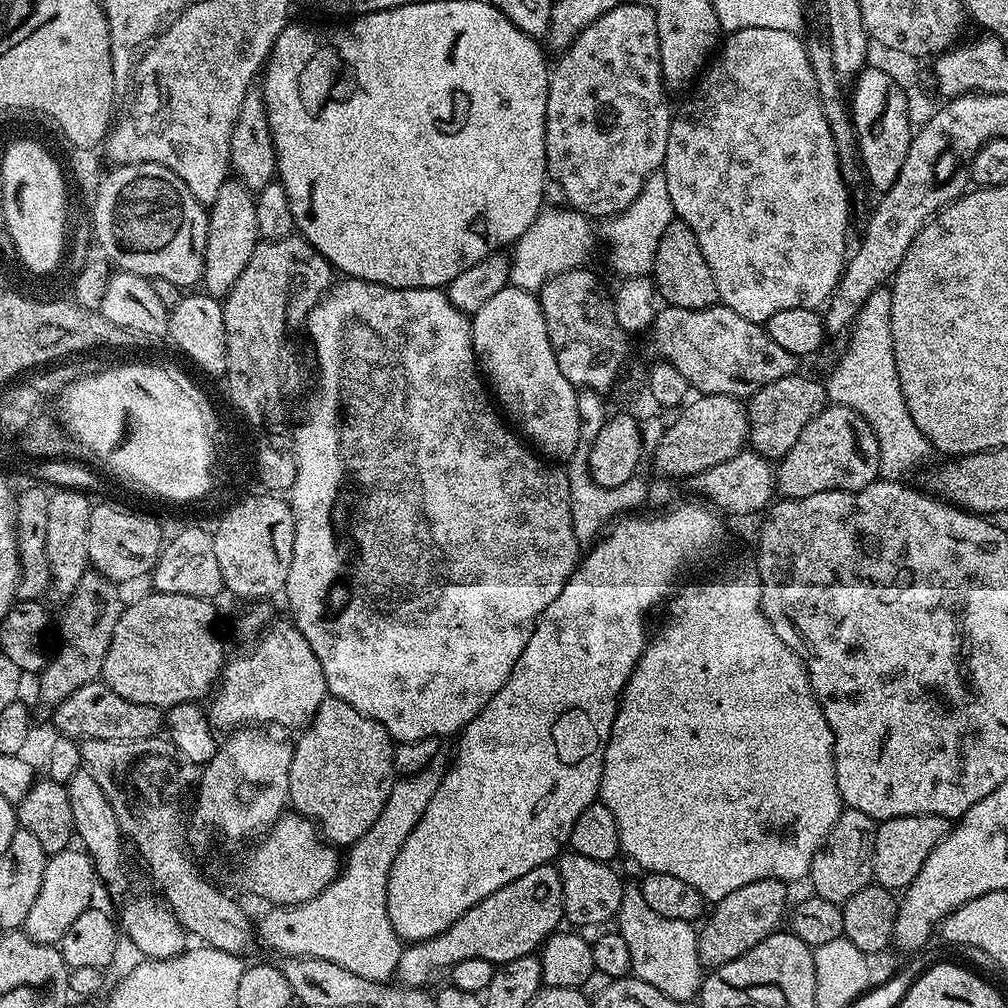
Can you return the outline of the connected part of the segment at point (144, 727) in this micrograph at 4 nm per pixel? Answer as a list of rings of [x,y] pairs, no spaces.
[[[103,682],[87,684],[65,700],[55,705],[52,720],[56,723],[56,732],[62,736],[70,736],[77,741],[84,739],[114,739],[122,741],[152,740],[155,732],[162,728],[161,709],[143,704],[130,702]]]

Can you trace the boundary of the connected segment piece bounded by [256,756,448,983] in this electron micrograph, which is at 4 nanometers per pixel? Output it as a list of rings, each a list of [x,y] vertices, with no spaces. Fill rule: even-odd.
[[[437,756],[431,764],[414,775],[399,777],[390,794],[387,796],[386,805],[382,808],[376,822],[370,826],[362,838],[349,845],[348,856],[345,855],[340,872],[335,880],[329,884],[314,899],[308,899],[304,903],[291,905],[289,908],[274,906],[267,909],[261,922],[257,923],[256,932],[260,941],[280,952],[282,956],[316,957],[324,961],[334,962],[354,974],[371,981],[387,983],[395,977],[398,962],[404,946],[389,920],[388,907],[386,906],[386,894],[388,893],[389,872],[393,866],[394,858],[401,849],[402,842],[413,832],[419,818],[425,813],[426,806],[434,796],[444,773],[447,771],[448,762],[442,756]]]

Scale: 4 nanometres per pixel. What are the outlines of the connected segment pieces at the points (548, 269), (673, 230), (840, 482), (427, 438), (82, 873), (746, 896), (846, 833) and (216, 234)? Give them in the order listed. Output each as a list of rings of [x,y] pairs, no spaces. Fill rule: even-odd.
[[[547,205],[540,209],[534,222],[519,239],[510,252],[509,285],[537,293],[550,277],[560,272],[581,267],[596,244],[591,219],[573,208]]]
[[[678,218],[666,226],[665,233],[662,234],[651,275],[659,299],[665,305],[673,308],[711,308],[717,303],[714,274],[710,274],[710,266],[706,266],[706,258],[702,258],[698,238],[694,238],[694,230],[690,230],[690,226]]]
[[[841,404],[824,408],[798,434],[798,442],[775,465],[776,491],[781,497],[793,500],[823,492],[857,492],[880,476],[878,438],[854,410]]]
[[[351,278],[341,281],[341,284],[340,281],[333,283],[327,293],[321,296],[306,321],[306,331],[312,335],[312,344],[316,347],[318,388],[306,422],[294,432],[296,477],[290,489],[290,503],[296,523],[296,537],[290,570],[282,592],[288,595],[288,608],[292,611],[290,619],[306,642],[310,642],[310,650],[314,650],[322,666],[322,674],[331,695],[378,721],[397,743],[445,738],[463,730],[483,710],[486,702],[490,702],[490,698],[502,690],[522,650],[526,650],[526,642],[530,642],[530,634],[537,620],[546,606],[550,606],[550,602],[562,594],[573,574],[578,563],[578,528],[570,518],[568,474],[563,467],[553,466],[541,459],[503,419],[500,421],[496,417],[497,409],[486,391],[485,381],[478,375],[478,365],[472,354],[472,325],[469,317],[451,304],[447,291],[438,288],[387,288]],[[337,572],[346,573],[359,585],[358,594],[368,596],[367,591],[372,591],[372,616],[376,614],[376,622],[371,620],[372,626],[352,626],[354,618],[362,616],[360,610],[346,612],[336,620],[324,618],[322,599]]]
[[[69,846],[64,852],[49,856],[46,870],[42,874],[42,890],[38,890],[38,899],[30,909],[30,914],[26,914],[23,931],[34,938],[34,942],[59,945],[62,934],[70,930],[70,925],[78,918],[78,914],[93,907],[92,895],[96,888],[98,892],[96,867],[87,852],[79,847]]]
[[[759,880],[715,901],[713,908],[716,909],[707,913],[698,928],[697,950],[703,967],[711,970],[720,964],[734,962],[734,958],[742,958],[742,954],[754,950],[758,942],[777,931],[781,927],[780,919],[786,916],[784,903],[788,900],[788,892],[784,888],[787,887],[782,880]]]
[[[845,807],[841,811],[838,822],[834,822],[830,834],[826,834],[822,846],[814,854],[808,871],[807,879],[812,880],[811,891],[815,895],[826,898],[826,902],[834,902],[842,906],[847,900],[854,898],[858,890],[873,883],[870,857],[876,837],[876,825],[877,821],[862,814],[862,810]]]
[[[229,178],[225,180],[222,190],[218,190],[218,198],[214,198],[207,213],[208,233],[204,251],[202,288],[209,296],[223,298],[228,295],[234,282],[238,282],[238,274],[246,270],[246,262],[250,262],[250,254],[254,254],[256,245],[261,239],[256,197],[241,180]]]

